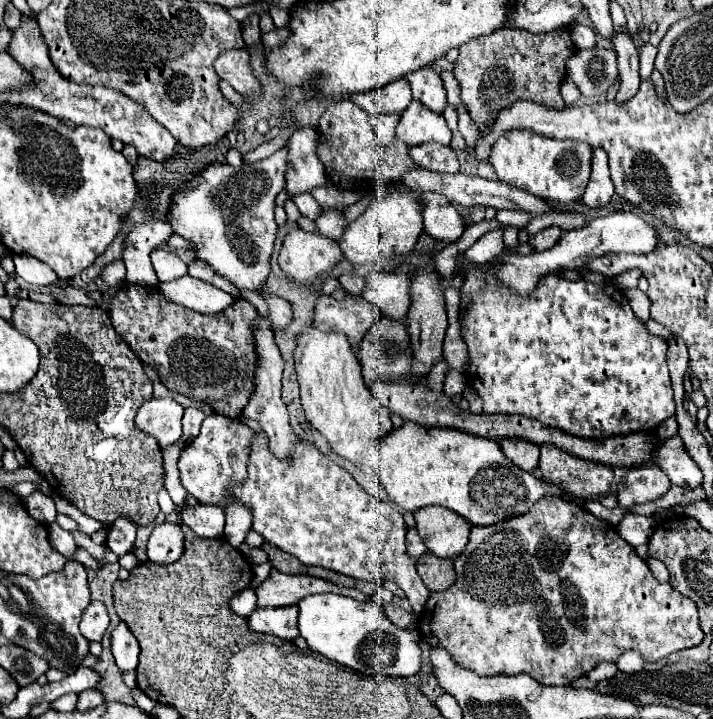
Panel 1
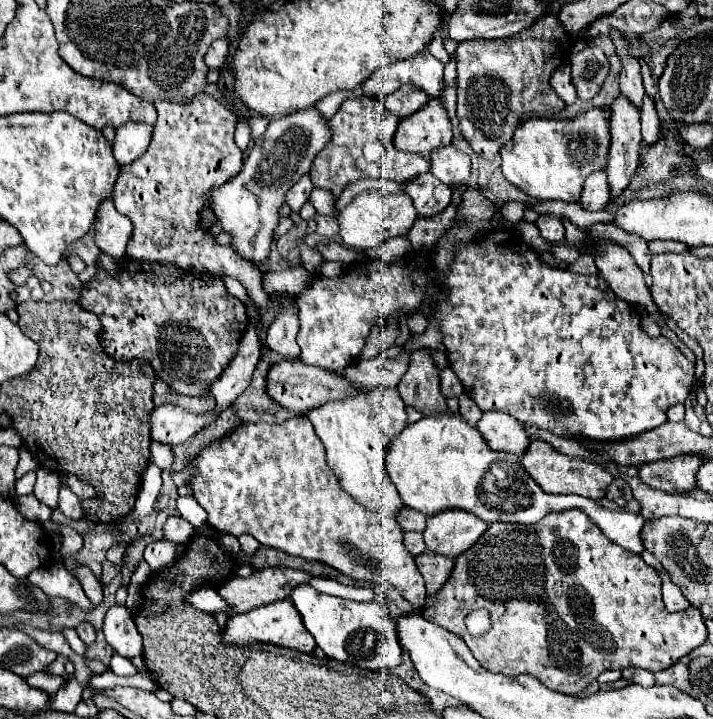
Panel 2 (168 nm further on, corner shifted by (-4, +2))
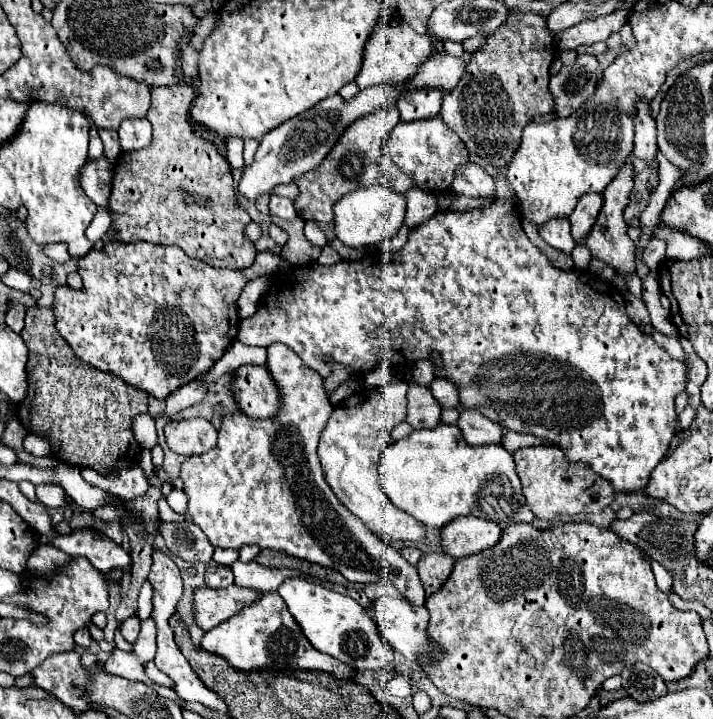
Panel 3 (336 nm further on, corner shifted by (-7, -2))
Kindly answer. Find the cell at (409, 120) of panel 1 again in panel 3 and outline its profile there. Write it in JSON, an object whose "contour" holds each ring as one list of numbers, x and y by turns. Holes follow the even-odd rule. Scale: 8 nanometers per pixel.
{"contour":[[441,116,415,122,399,122,385,144,385,152,405,174,413,176,417,188,423,188,427,192,451,190,453,174,459,164,467,162,469,154,461,138,441,122]]}

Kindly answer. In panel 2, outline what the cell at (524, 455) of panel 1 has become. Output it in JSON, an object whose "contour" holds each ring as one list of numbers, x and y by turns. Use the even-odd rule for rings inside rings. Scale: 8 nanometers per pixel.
{"contour":[[484,412,476,424,476,430,492,446,492,450,504,450,522,456,530,444,530,436,524,426,504,412]]}

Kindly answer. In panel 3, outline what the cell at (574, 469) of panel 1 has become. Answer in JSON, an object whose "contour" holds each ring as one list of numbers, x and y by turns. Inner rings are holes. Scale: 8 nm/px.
{"contour":[[557,446,521,448,513,454,519,478,523,482,523,494,539,518,551,520,557,514,585,514,601,512,615,500,615,488,601,478,585,462,569,462]]}

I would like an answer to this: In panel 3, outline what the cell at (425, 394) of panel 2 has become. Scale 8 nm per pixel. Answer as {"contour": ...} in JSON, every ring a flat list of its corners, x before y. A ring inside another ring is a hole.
{"contour":[[409,382,407,400,407,422,413,428,435,428,441,422,441,406,427,386]]}

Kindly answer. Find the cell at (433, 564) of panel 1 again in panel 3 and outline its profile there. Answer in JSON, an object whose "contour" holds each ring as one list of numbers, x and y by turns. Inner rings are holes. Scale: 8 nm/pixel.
{"contour":[[441,552,425,554,419,560,417,570,419,570,419,576,421,576,427,596,435,594,445,584,445,580,449,578,449,574,453,570,453,564,455,564,455,560,447,554,441,554]]}

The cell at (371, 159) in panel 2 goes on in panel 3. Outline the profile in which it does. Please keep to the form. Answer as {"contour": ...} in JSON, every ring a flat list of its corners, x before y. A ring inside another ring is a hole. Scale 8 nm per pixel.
{"contour":[[389,104,385,108,373,110,361,118,357,118,353,124,349,124,335,144,335,148,327,154,327,158,321,162,319,168,307,172,295,184,299,186,299,198,295,200,295,208,303,220,315,220,315,222,333,222,333,206,349,192,359,190,359,186,373,186,381,184,387,186,399,194,409,190,413,186,413,178,405,174,403,170,397,170,395,164,385,154,385,142,391,130,399,124,399,112,397,106]]}

